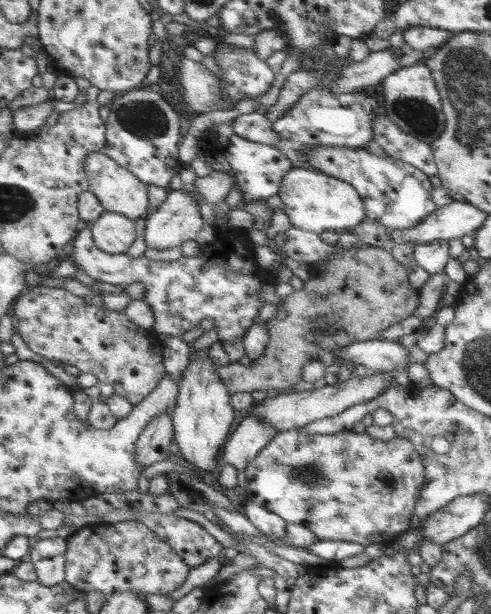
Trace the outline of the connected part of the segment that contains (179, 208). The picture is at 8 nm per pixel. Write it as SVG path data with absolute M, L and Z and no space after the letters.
M198 187L192 193L194 195L190 195L190 191L186 191L186 189L178 189L178 191L170 189L168 199L150 211L150 215L146 219L146 231L144 231L144 239L146 239L148 247L158 247L158 249L180 247L188 239L206 247L206 245L218 241L218 227L204 221L202 211L200 211L200 199L194 199L194 197L206 199L204 193Z

